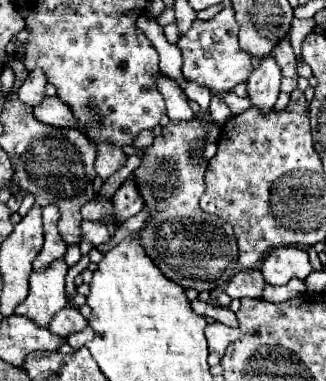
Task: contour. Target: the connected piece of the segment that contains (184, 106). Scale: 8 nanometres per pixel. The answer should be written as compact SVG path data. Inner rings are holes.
M160 76L158 80L156 80L156 84L158 84L158 88L160 88L160 94L164 96L164 100L166 100L166 108L168 108L168 118L172 120L172 122L180 122L180 120L184 120L184 118L194 118L194 112L192 112L192 108L190 108L190 100L188 100L188 96L184 94L184 90L174 82L174 80L170 80L168 76Z

